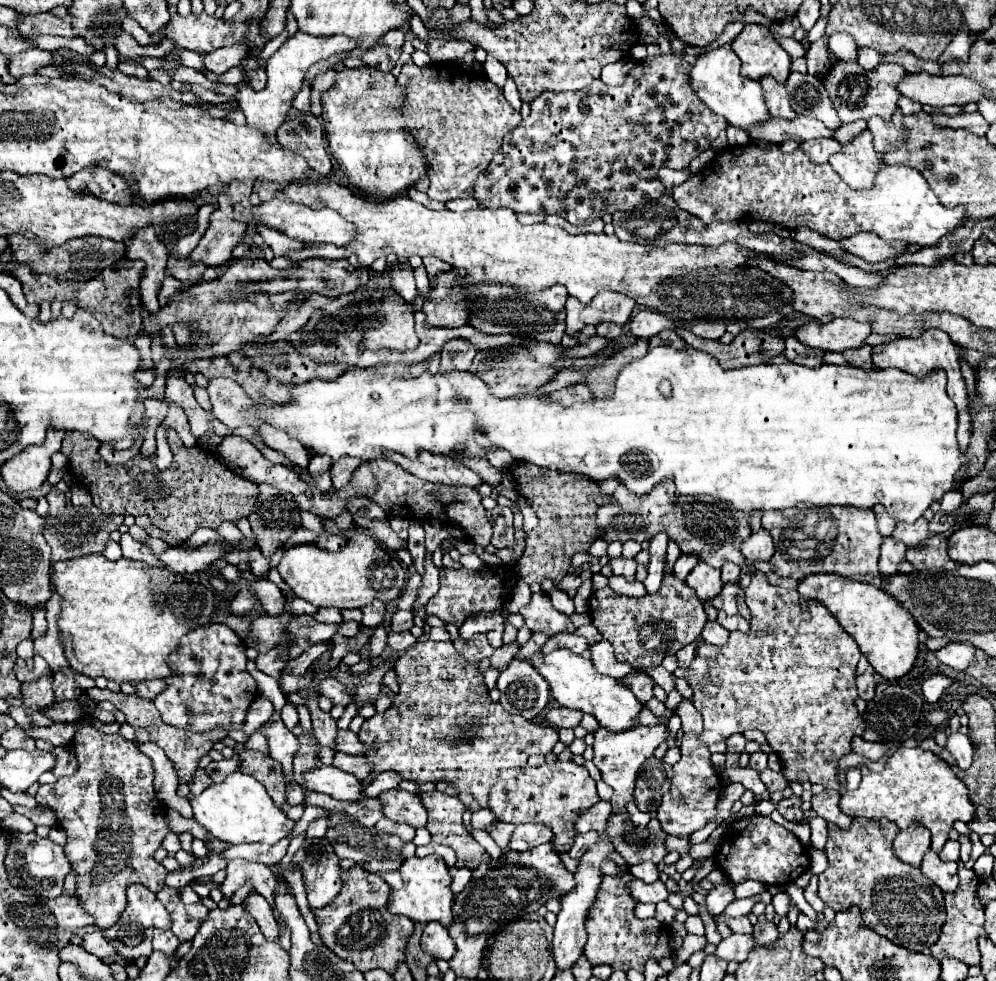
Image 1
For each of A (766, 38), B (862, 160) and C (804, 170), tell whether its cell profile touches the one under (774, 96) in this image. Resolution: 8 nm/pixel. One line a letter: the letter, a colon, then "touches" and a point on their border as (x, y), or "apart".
A: touches (774, 78)
B: apart
C: apart

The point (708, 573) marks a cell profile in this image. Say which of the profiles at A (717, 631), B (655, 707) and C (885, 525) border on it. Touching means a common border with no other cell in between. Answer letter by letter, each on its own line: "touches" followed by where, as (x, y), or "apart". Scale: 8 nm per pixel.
A: apart
B: apart
C: apart

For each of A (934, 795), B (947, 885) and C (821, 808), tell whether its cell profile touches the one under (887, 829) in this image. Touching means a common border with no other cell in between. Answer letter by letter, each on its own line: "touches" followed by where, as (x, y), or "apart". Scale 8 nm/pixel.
A: touches (878, 820)
B: touches (931, 881)
C: touches (840, 827)

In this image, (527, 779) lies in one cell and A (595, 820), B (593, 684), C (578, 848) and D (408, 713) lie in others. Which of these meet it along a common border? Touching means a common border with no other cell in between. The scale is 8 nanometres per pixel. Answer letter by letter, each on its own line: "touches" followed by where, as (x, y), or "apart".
A: touches (582, 811)
B: apart
C: touches (572, 842)
D: touches (499, 776)

